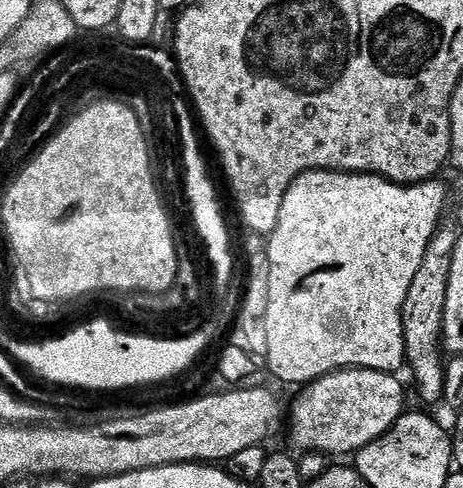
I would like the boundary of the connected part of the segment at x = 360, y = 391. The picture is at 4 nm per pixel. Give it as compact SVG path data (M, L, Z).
M343 368L332 374L325 374L315 382L309 383L302 394L288 406L288 426L290 422L290 442L298 450L315 450L318 454L357 455L368 444L372 444L384 432L391 430L396 420L402 417L406 406L406 394L393 373L384 370L363 370Z

